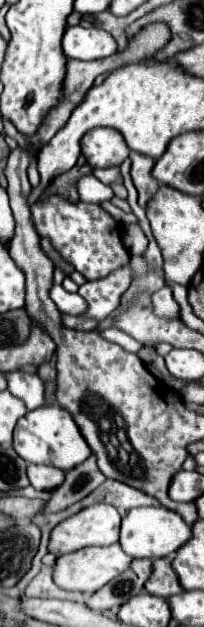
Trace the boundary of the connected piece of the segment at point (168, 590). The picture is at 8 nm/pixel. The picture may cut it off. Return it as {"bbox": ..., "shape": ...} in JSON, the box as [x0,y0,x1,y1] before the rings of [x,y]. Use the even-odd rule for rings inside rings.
{"bbox":[144,557,182,597],"shape":[[[162,557],[158,561],[154,561],[154,571],[150,575],[150,579],[146,581],[144,589],[152,595],[158,595],[158,597],[172,597],[172,595],[178,595],[182,593],[182,585],[178,581],[178,575],[174,573],[172,565],[170,565],[170,559],[168,557]]]}

